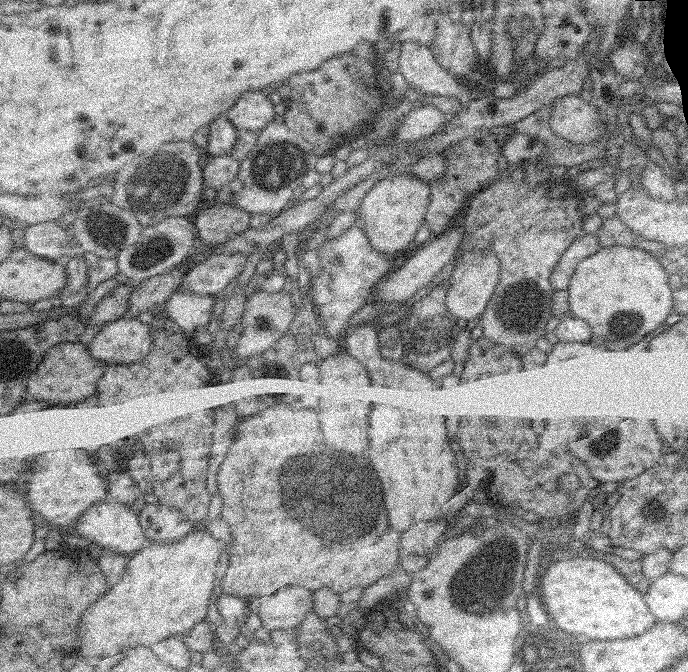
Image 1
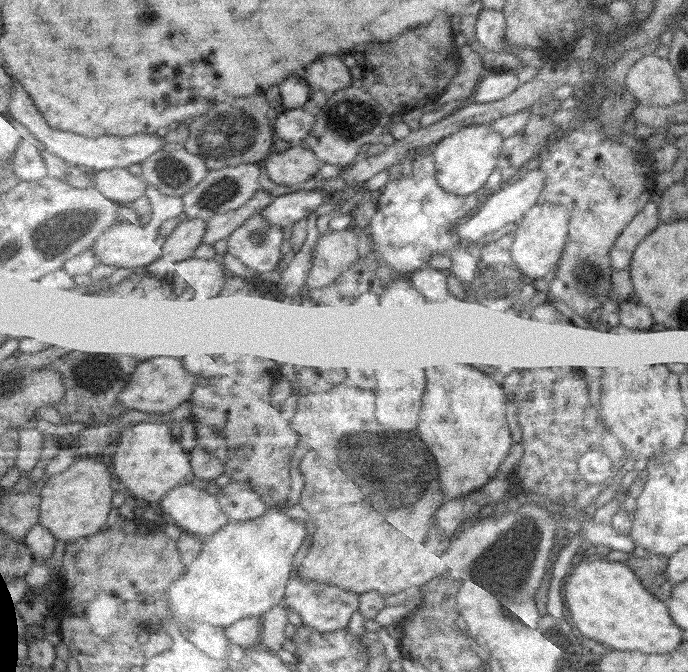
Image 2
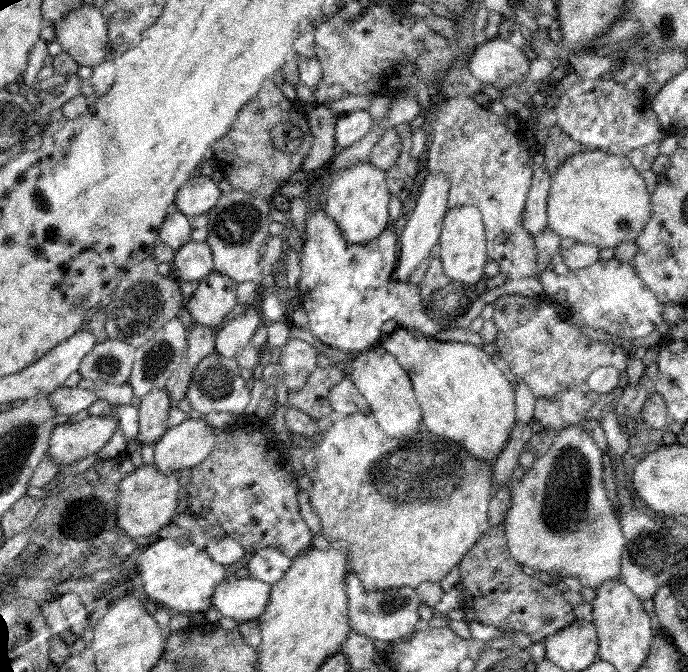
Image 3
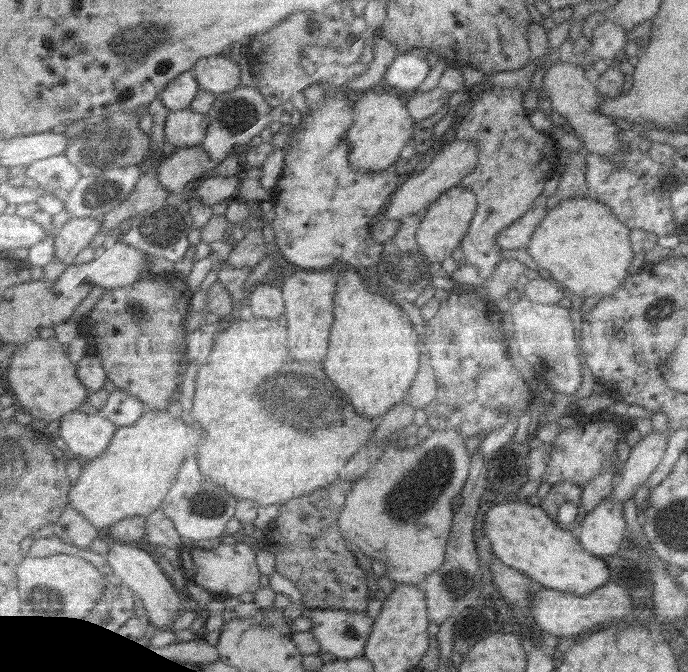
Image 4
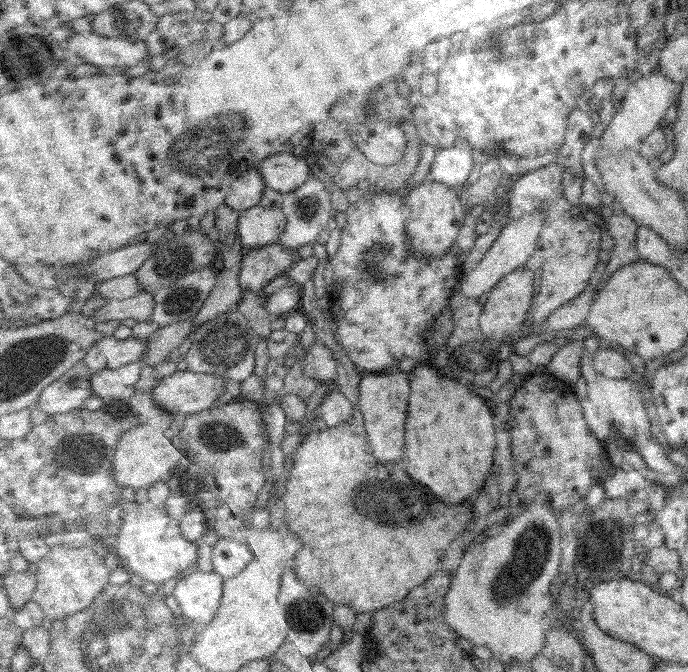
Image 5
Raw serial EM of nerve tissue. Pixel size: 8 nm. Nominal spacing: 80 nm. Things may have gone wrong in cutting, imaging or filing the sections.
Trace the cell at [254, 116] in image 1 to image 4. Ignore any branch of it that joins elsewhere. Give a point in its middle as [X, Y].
[216, 75]

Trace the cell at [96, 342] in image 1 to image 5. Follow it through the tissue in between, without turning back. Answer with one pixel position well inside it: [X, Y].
[188, 392]

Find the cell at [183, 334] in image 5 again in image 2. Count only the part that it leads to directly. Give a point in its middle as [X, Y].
[182, 244]

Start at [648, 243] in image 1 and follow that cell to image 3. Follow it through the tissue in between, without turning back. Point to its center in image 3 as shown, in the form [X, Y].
[559, 148]

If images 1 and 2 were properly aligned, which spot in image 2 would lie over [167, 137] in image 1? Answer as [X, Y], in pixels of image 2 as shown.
[241, 89]

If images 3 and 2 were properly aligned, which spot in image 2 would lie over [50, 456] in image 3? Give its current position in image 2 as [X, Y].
[104, 247]

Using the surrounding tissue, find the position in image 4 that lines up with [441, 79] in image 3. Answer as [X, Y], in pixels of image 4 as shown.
[506, 70]

